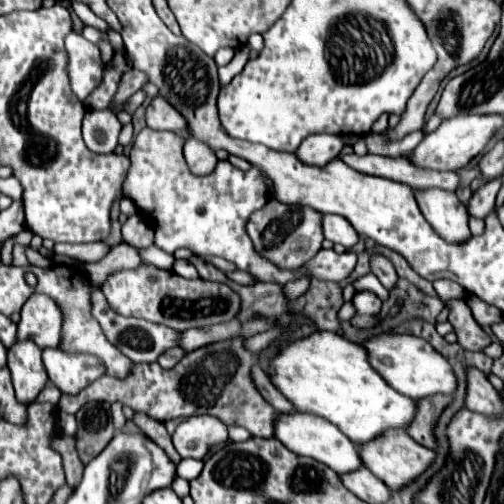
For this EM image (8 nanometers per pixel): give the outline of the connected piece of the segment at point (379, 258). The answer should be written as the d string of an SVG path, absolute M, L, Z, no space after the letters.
M374 253L374 255L370 257L370 267L372 267L372 273L380 279L380 283L382 283L384 287L392 289L392 287L396 285L398 275L396 275L396 271L394 271L394 265L392 265L384 255Z

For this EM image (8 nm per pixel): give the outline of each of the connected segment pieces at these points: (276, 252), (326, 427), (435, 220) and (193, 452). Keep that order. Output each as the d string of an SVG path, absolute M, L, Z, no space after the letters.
M270 199L262 209L250 215L246 227L250 227L250 239L266 259L272 259L282 269L298 269L308 259L312 259L322 247L322 217L322 213L310 207L284 205L276 199Z
M296 411L278 415L276 427L274 427L274 437L292 453L312 457L312 459L328 465L336 473L350 473L354 469L362 467L356 445L344 433L340 433L340 429L336 425L332 425L330 421L326 421L318 415L308 415L308 413L304 415L304 413L296 413Z
M416 189L414 195L426 221L446 243L460 245L470 239L468 213L456 193L444 189Z
M194 415L176 427L172 441L180 457L204 459L214 445L228 441L226 429L228 427L218 417Z

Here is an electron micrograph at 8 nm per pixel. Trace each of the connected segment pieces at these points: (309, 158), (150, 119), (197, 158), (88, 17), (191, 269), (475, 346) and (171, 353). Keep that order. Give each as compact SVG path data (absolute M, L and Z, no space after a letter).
M310 135L302 141L302 145L298 147L296 155L300 157L300 161L308 163L308 165L316 165L316 167L324 167L328 161L336 159L340 155L340 151L344 149L342 145L342 137L338 135Z
M162 97L152 99L150 105L146 107L146 125L156 131L184 131L186 129L184 117L172 105L168 105L168 101Z
M188 139L186 141L184 157L186 157L186 163L188 163L188 167L194 175L208 175L218 163L218 157L216 157L214 149L206 147L198 139Z
M72 3L72 9L74 9L74 13L80 17L80 21L82 21L84 25L94 27L94 29L108 29L106 21L98 19L98 17L96 17L84 3Z
M178 259L178 261L174 263L172 271L178 273L178 275L182 275L182 277L186 277L186 279L198 279L198 271L196 271L196 267L190 265L190 263L186 263L184 259Z
M450 299L444 305L450 309L448 321L454 325L454 331L458 335L458 343L466 351L482 351L482 349L486 349L492 343L492 339L474 321L472 311L466 305L464 299Z
M178 347L176 349L168 349L166 353L162 353L162 357L158 357L158 363L164 369L172 369L184 355L186 355L184 349L178 349Z

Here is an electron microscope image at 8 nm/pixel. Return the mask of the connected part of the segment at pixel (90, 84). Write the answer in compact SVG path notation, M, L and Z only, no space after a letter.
M78 33L66 37L66 51L72 91L80 101L84 101L102 79L102 69L106 69L106 65L100 57L100 49Z

